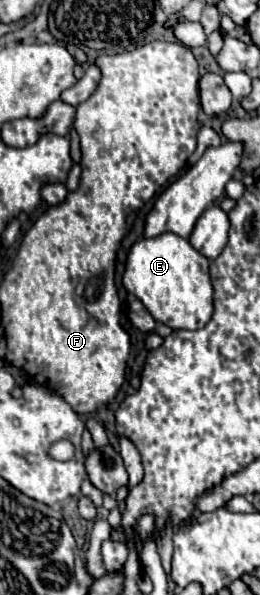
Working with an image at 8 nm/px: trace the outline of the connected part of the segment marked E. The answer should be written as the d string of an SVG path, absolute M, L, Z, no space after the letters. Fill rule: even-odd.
M163 233L159 237L137 241L127 257L127 269L123 275L123 287L133 293L155 321L165 323L171 329L201 329L213 315L213 287L209 281L209 259L197 253L187 239L175 233Z

